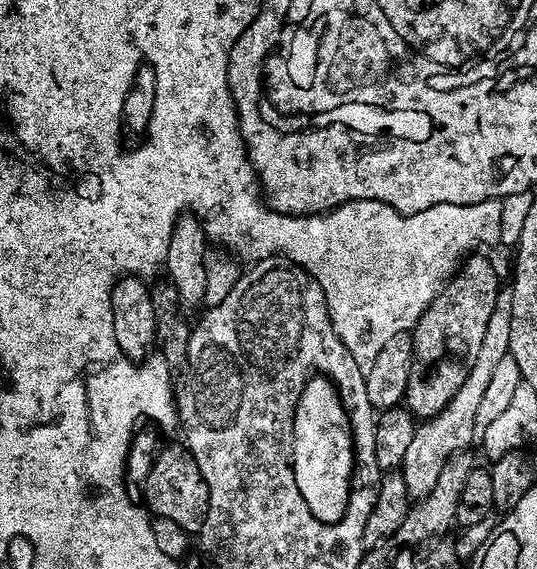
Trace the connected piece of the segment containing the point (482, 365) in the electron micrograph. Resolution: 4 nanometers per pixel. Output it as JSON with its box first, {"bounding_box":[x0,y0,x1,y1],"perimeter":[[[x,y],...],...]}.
{"bounding_box":[401,290,511,499],"perimeter":[[[500,290],[497,305],[493,309],[493,317],[489,317],[489,325],[485,328],[485,338],[481,341],[481,350],[477,352],[477,361],[473,361],[473,369],[469,377],[465,377],[465,385],[453,393],[453,401],[445,409],[429,420],[424,420],[416,426],[412,444],[408,446],[403,458],[401,474],[406,483],[406,489],[413,499],[428,495],[429,490],[437,483],[442,469],[449,457],[460,454],[477,437],[476,415],[480,407],[481,397],[492,380],[493,369],[501,357],[509,354],[509,321],[511,320],[510,290]]]}

